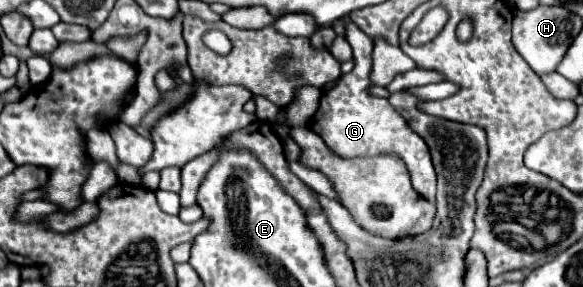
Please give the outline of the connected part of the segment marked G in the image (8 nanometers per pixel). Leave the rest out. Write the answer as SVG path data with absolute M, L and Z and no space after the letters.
M343 16L341 20L345 24L345 40L353 48L355 68L349 74L343 74L335 88L323 92L319 108L309 122L309 130L319 134L323 142L341 158L371 158L371 156L401 158L409 170L413 188L417 188L417 192L421 192L425 200L435 204L435 170L431 164L427 144L407 126L401 114L397 114L385 98L369 96L367 88L371 86L369 72L371 72L373 42L355 26L355 22L349 16Z

